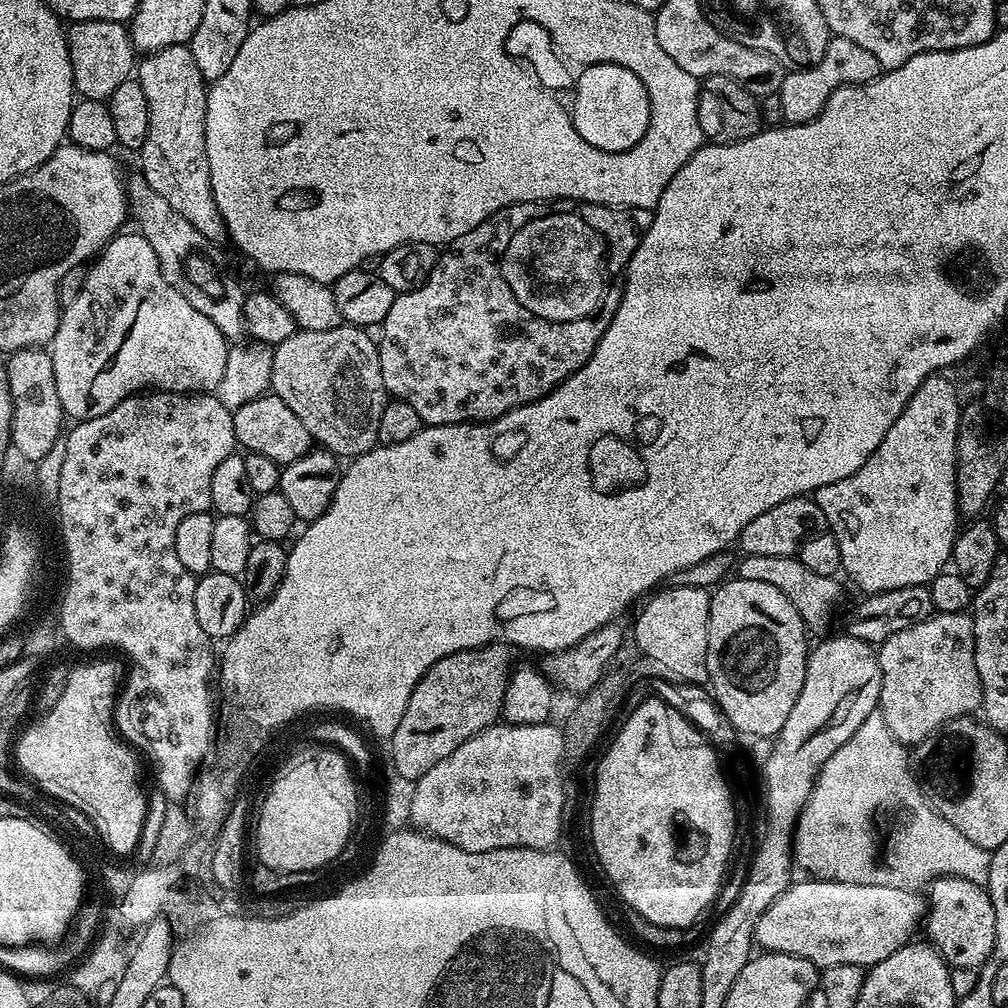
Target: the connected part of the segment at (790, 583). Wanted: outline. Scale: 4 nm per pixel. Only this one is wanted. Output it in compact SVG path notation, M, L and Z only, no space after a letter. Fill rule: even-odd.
M778 554L741 555L734 572L741 580L766 582L782 590L782 594L786 594L786 598L794 602L798 614L804 619L805 629L813 633L829 631L827 628L832 624L832 607L840 600L840 584L836 576L814 574L814 570L802 566L802 562L796 556L779 556Z

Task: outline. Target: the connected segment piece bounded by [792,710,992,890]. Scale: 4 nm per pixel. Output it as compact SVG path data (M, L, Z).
M879 710L871 712L866 718L866 722L862 722L862 726L858 726L858 730L854 730L850 742L846 742L846 746L838 746L838 750L834 750L832 757L820 767L820 773L816 775L816 784L812 787L812 793L808 795L808 800L804 803L804 807L800 810L800 816L796 819L792 855L795 867L799 871L801 868L804 871L801 873L817 880L837 880L838 882L854 882L862 886L894 886L895 888L911 888L913 890L919 889L921 887L919 884L931 885L933 880L938 880L942 876L957 876L958 878L966 878L975 884L986 885L992 858L992 852L989 849L974 846L974 842L970 842L970 838L966 838L966 834L954 830L954 826L950 826L950 822L946 822L946 818L942 818L928 805L928 799L924 797L924 792L916 783L910 763L909 749L900 744L898 738L894 738L894 734L890 734L890 730L886 726L886 718Z

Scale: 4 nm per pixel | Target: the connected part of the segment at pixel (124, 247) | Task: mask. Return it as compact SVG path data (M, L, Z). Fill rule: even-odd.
M131 231L113 236L104 245L99 255L91 261L92 269L90 267L87 269L82 290L78 294L78 298L75 298L74 302L70 302L63 309L60 325L50 345L54 362L54 382L58 385L58 402L62 402L65 417L76 422L98 418L98 414L106 414L106 410L114 410L114 406L118 406L118 402L122 402L126 397L143 393L145 390L215 393L216 387L222 382L222 373L226 370L226 358L230 344L225 340L222 330L218 330L218 326L214 326L214 322L210 322L210 318L206 318L206 314L194 310L194 306L190 306L190 302L186 302L186 298L182 298L182 294L178 294L178 290L174 290L174 286L170 286L170 282L166 282L166 278L162 278L160 263L154 254L154 249L150 247L150 242L146 242L146 238L141 236L139 231Z

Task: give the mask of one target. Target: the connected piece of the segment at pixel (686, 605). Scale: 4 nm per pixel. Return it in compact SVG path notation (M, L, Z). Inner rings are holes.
M673 583L671 587L661 587L643 601L644 609L636 620L634 643L643 655L655 658L657 662L662 662L669 669L679 673L682 682L689 685L700 684L692 686L707 685L706 650L712 597L709 589L698 586Z

